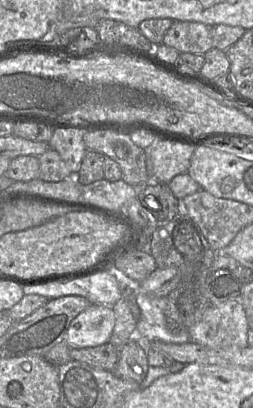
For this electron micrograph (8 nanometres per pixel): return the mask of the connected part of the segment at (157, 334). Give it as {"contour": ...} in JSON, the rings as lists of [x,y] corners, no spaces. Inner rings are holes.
{"contour":[[[139,291],[135,300],[140,309],[140,318],[135,329],[136,338],[143,343],[161,341],[181,344],[190,341],[188,328],[171,332],[167,327],[164,314],[167,305],[166,296],[154,297],[144,291]]]}

